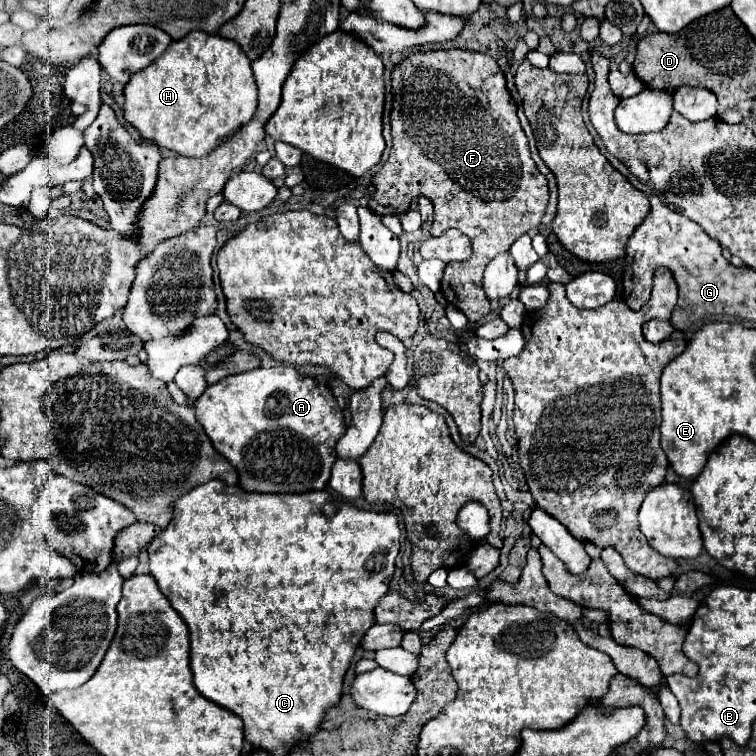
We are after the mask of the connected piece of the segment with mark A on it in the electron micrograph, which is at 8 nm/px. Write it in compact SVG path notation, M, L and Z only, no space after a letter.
M290 365L272 369L260 367L224 377L222 381L206 387L194 403L194 411L216 451L238 469L240 485L246 491L258 493L306 493L324 489L332 461L336 459L334 445L346 429L344 415L336 409L330 389L310 377L302 377Z

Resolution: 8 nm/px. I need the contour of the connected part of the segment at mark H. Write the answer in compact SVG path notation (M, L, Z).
M192 31L184 39L172 41L160 59L128 81L124 87L124 119L142 137L154 141L158 147L170 149L178 155L204 157L204 153L210 153L216 145L224 143L232 133L236 133L240 125L246 125L246 121L252 119L258 101L258 89L250 65L252 61L236 41L204 31Z

